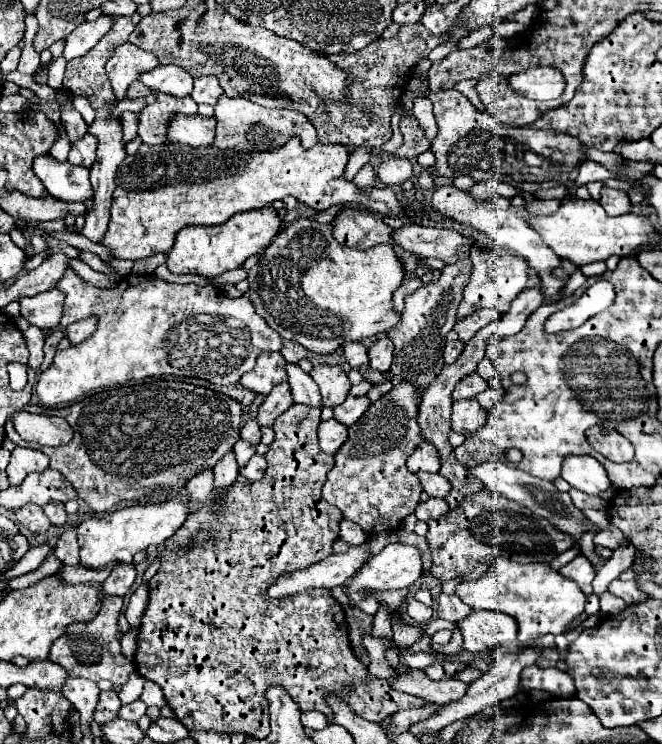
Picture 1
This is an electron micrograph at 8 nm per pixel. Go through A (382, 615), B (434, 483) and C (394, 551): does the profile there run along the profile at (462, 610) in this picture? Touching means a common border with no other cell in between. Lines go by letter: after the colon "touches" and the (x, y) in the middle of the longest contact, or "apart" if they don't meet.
A: apart
B: apart
C: apart

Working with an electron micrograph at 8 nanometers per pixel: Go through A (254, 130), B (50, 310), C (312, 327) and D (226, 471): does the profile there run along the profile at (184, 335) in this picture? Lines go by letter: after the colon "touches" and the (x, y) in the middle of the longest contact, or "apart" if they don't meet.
A: apart
B: touches (62, 304)
C: touches (263, 318)
D: apart

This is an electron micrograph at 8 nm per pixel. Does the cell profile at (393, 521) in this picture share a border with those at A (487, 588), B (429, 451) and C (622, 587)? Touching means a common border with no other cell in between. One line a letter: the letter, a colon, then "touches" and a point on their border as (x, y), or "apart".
A: apart
B: touches (408, 457)
C: apart

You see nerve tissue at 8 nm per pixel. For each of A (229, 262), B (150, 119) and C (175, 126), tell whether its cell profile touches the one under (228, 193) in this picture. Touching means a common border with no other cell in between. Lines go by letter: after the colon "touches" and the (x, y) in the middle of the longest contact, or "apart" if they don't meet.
A: touches (214, 225)
B: touches (154, 144)
C: touches (188, 145)

